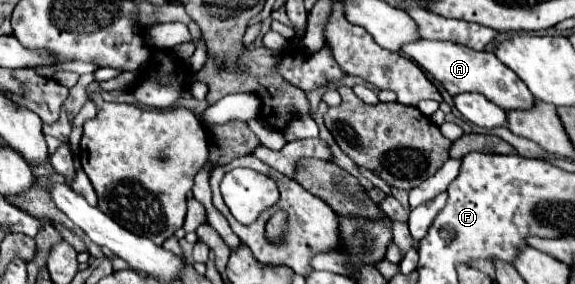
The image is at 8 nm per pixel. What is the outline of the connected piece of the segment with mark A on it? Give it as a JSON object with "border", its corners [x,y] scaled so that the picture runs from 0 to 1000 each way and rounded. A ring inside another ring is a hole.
{"border":[[[725,144],[711,151],[701,165],[701,187],[729,222],[739,250],[746,250],[774,313],[781,335],[798,335],[798,327],[837,327],[843,335],[854,363],[871,377],[875,391],[896,391],[896,384],[923,384],[930,377],[930,342],[923,335],[920,306],[889,250],[882,243],[861,187],[850,180],[826,180],[812,158],[798,151],[770,151],[770,144]]]}

